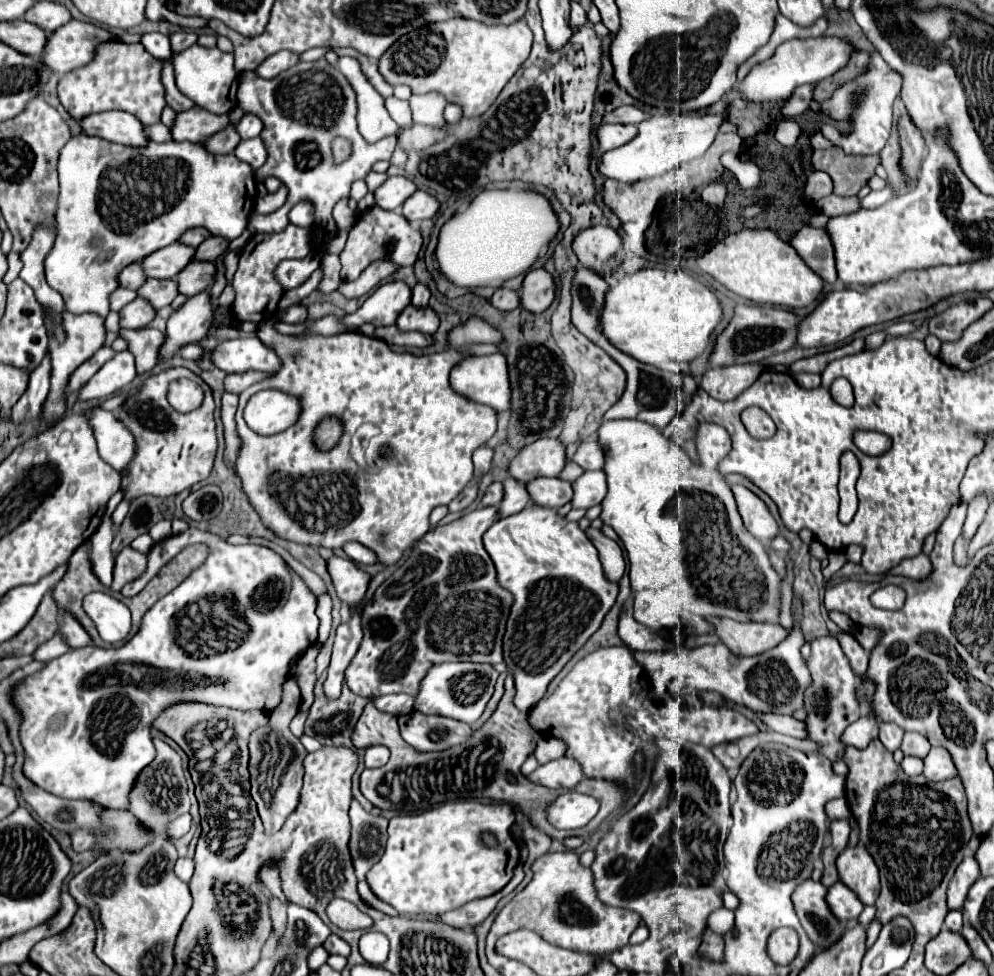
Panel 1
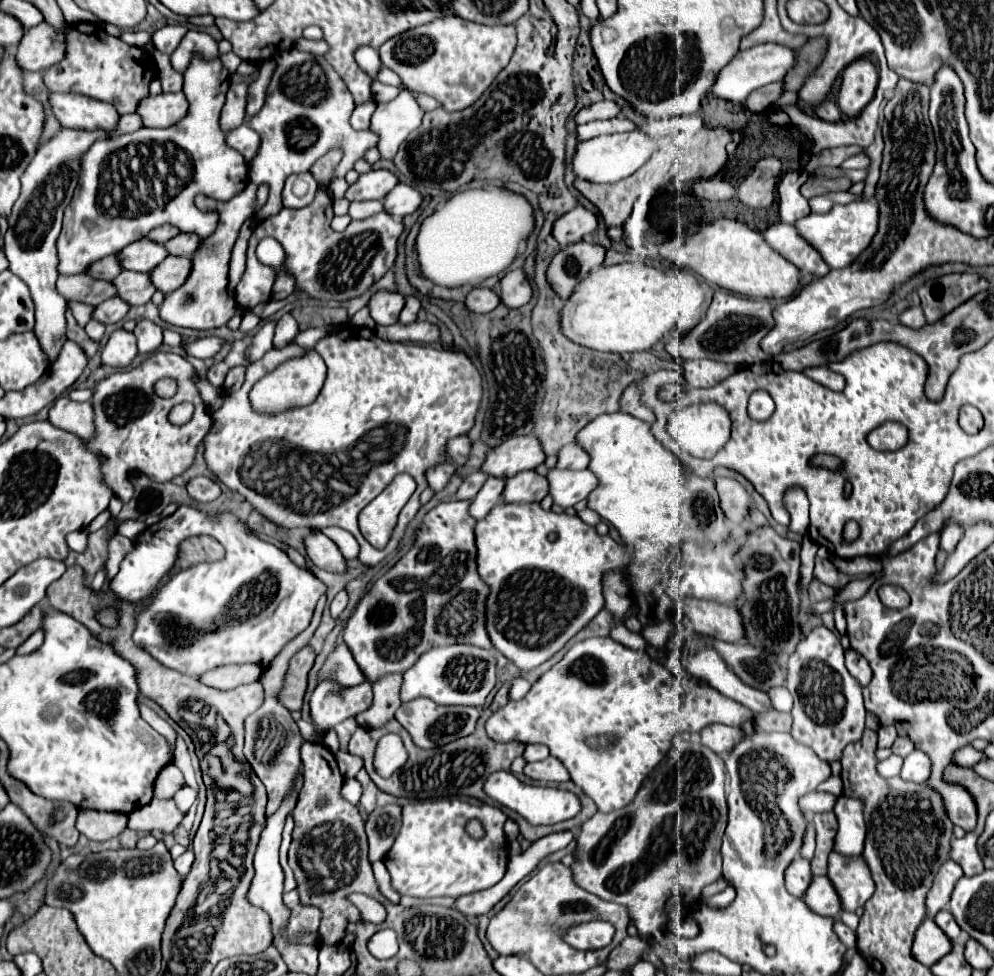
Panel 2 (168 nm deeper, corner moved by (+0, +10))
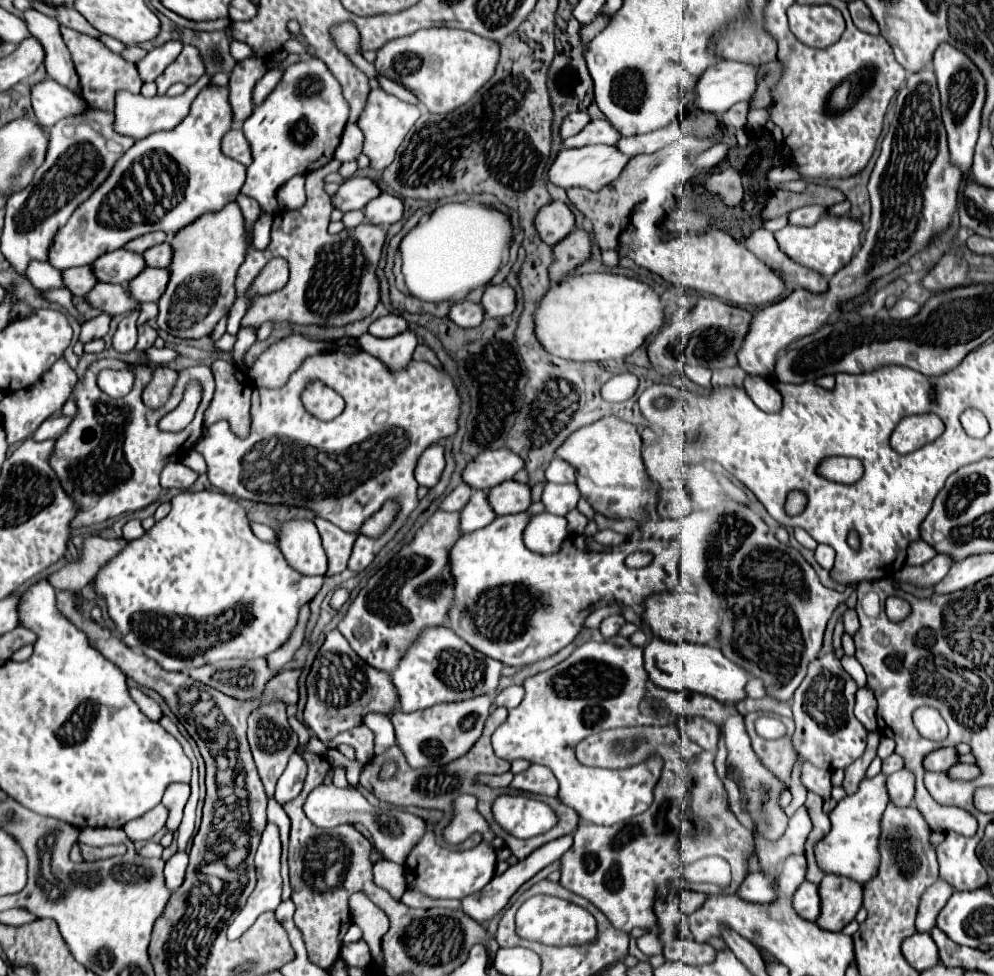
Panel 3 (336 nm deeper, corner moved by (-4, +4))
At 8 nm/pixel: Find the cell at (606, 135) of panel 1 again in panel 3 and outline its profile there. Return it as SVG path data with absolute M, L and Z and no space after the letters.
M592 120L582 132L564 140L564 148L582 148L588 144L616 144L622 136L608 120Z

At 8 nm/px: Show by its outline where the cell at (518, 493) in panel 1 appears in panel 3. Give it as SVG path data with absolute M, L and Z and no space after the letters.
M474 490L470 502L460 512L460 530L462 532L474 532L482 526L488 526L496 518L494 510L490 510L490 502L486 502L484 490Z

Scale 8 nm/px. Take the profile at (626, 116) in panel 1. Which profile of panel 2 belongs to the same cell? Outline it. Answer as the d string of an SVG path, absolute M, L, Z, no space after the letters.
M596 102L596 104L590 104L590 106L582 108L580 112L576 112L574 122L584 124L584 122L590 122L590 120L612 118L612 116L618 116L618 112L620 112L620 108L614 102Z

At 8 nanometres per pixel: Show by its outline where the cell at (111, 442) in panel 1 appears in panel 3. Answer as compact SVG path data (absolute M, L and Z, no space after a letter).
M54 414L50 418L46 418L40 428L34 432L34 440L48 440L48 438L60 438L68 426L70 426L72 418L70 416L64 416L64 414Z

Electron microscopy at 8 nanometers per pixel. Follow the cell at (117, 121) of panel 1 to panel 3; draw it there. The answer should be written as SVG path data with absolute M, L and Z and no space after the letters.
M42 80L32 88L32 108L38 122L50 128L62 118L82 114L82 110L88 110L88 104L78 92L58 86L54 80Z

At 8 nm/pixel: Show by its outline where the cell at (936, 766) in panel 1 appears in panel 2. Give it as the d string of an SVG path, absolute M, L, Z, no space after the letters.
M914 750L910 756L904 758L904 766L900 772L902 780L922 784L930 778L930 758L924 752Z

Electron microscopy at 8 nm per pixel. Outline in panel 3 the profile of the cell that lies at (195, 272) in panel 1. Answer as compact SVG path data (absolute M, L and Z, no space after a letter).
M146 268L130 282L130 294L138 302L158 302L158 298L162 298L162 290L166 290L168 280L168 268Z

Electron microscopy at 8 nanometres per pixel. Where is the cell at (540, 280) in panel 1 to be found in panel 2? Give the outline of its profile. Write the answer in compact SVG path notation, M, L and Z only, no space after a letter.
M518 268L518 270L512 270L508 272L502 280L500 280L500 290L498 290L498 296L500 296L500 302L508 308L518 308L518 306L524 306L530 296L532 296L532 288L524 276L524 272Z

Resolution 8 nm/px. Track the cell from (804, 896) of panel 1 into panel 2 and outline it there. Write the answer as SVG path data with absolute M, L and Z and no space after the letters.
M802 856L794 858L786 872L784 872L784 878L786 878L786 890L792 894L792 896L802 896L802 892L808 888L810 884L810 878L812 878L812 872L810 872L810 862L804 860Z

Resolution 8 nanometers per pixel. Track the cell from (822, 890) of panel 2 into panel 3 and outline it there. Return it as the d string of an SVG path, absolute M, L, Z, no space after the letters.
M804 882L798 892L792 898L794 910L806 918L806 920L818 920L820 914L820 898L818 898L818 886L812 882Z

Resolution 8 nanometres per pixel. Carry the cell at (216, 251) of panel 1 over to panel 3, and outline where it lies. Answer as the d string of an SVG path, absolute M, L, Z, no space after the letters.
M162 242L158 246L148 248L142 256L144 256L146 264L152 266L152 268L168 268L170 266L170 258L174 256L174 252L170 250L168 242Z

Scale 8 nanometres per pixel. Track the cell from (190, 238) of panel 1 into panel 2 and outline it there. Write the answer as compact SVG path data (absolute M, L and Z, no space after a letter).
M160 226L160 228L154 228L154 230L148 234L148 238L150 238L152 242L164 244L164 242L170 240L174 234L178 234L178 230L176 230L174 226Z

